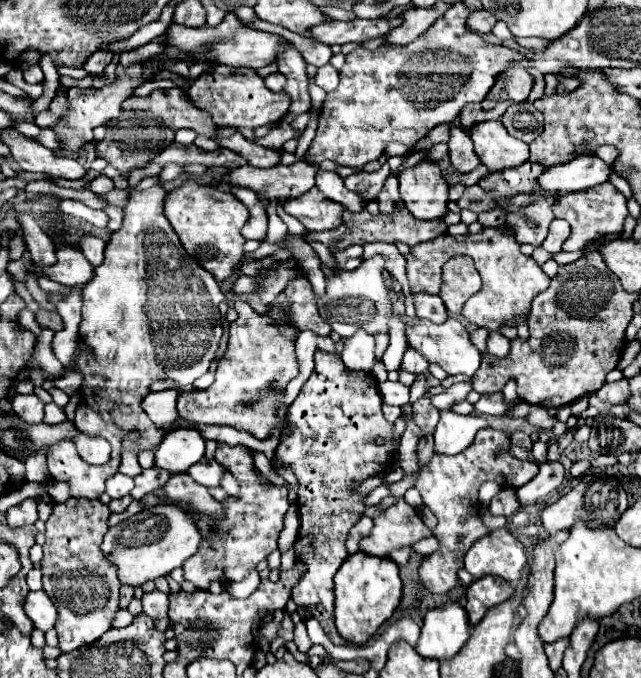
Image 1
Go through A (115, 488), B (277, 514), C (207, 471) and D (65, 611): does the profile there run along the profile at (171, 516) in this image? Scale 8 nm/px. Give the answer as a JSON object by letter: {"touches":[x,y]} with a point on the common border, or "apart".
{"A":"apart","B":{"touches":[193,522]},"C":"apart","D":{"touches":[107,559]}}

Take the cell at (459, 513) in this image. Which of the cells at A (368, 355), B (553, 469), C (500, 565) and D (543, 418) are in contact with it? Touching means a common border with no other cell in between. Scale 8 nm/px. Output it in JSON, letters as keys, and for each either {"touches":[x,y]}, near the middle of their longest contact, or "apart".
{"A":"apart","B":{"touches":[531,479]},"C":{"touches":[472,545]},"D":"apart"}

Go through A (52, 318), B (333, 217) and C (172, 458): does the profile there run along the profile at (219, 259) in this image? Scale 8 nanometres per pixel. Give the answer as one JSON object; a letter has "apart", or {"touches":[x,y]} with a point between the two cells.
{"A":"apart","B":"apart","C":"apart"}

